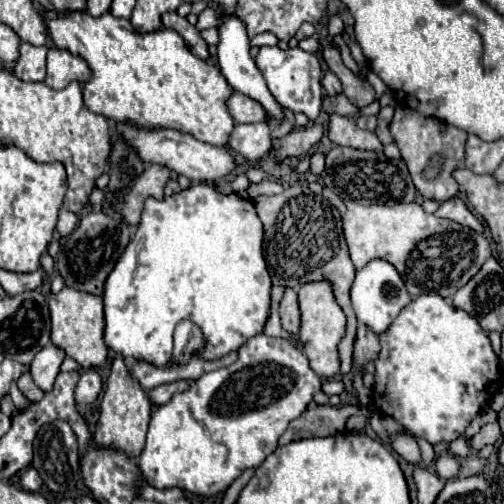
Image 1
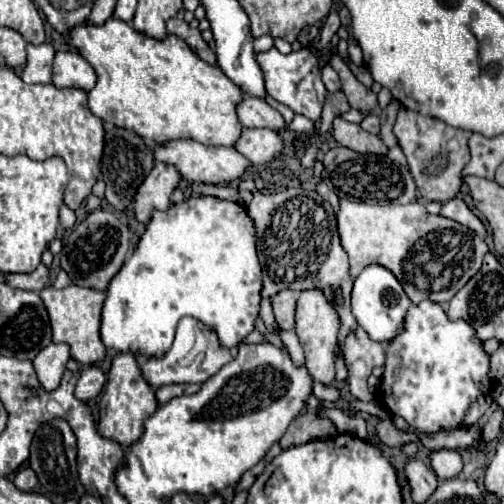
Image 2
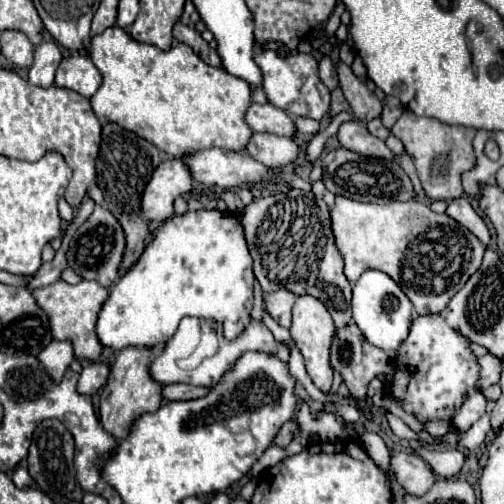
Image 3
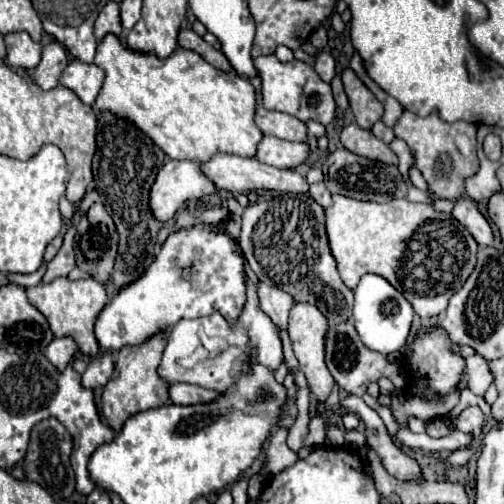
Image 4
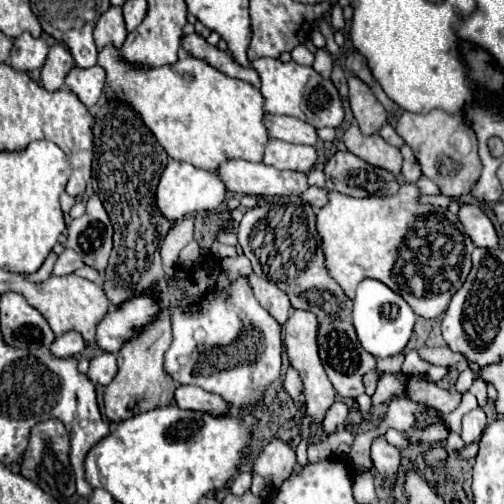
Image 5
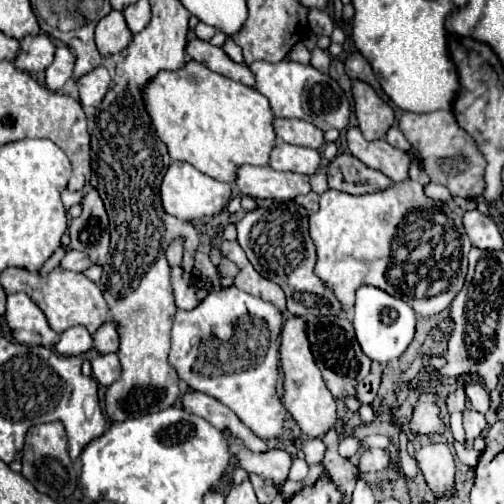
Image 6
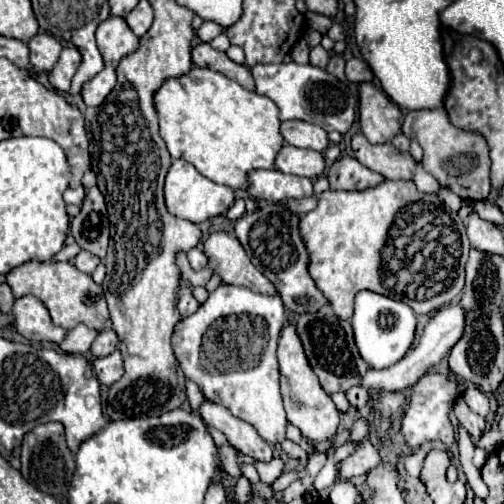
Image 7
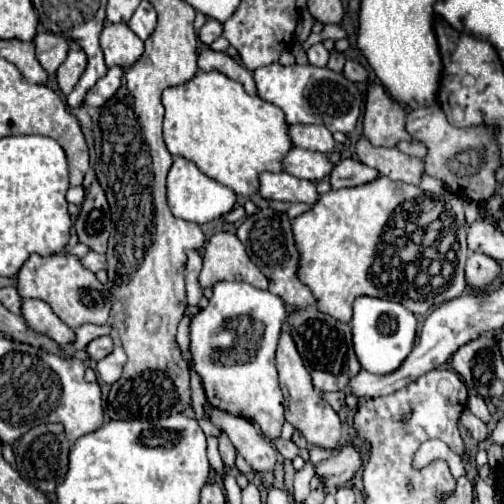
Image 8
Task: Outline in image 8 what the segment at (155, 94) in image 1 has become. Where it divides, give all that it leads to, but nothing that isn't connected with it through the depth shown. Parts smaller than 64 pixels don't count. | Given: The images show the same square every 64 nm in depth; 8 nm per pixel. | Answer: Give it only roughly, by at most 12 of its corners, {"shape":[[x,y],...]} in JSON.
{"shape":[[220,72],[166,88],[164,142],[252,196],[284,112]]}

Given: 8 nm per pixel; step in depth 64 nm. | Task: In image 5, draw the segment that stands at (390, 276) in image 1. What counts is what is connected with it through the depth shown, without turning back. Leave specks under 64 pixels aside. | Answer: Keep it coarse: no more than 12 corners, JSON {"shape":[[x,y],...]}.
{"shape":[[380,280],[358,284],[358,340],[376,358],[402,352],[416,314]]}

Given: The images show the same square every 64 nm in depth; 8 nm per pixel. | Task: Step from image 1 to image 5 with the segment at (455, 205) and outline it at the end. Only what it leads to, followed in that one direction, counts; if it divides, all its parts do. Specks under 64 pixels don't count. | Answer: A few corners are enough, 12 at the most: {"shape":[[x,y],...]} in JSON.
{"shape":[[462,204],[458,220],[476,246],[498,246],[492,222],[476,204]]}

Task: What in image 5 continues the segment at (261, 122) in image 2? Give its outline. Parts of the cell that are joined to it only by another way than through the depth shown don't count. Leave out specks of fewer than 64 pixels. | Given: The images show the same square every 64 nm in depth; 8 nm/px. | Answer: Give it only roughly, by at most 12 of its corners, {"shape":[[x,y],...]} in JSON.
{"shape":[[264,114],[270,138],[314,144],[316,128],[292,116]]}

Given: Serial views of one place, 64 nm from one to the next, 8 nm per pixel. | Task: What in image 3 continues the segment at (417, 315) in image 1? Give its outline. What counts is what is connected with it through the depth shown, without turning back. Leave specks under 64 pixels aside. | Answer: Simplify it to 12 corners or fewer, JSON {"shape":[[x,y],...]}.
{"shape":[[412,318],[386,394],[424,426],[478,392],[470,340]]}

